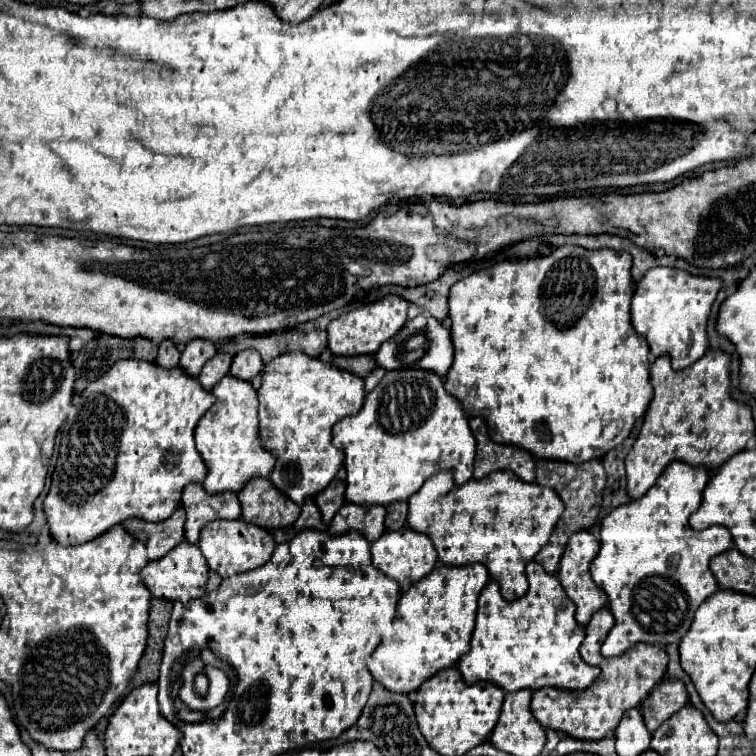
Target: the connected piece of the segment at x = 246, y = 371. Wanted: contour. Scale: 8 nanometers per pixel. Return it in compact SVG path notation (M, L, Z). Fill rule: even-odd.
M247 349L247 351L239 351L237 355L233 355L229 375L243 379L243 381L251 381L261 369L263 369L263 361L259 353L255 353L253 349Z

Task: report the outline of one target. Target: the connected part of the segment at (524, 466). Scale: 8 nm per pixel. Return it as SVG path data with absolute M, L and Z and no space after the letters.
M481 417L469 419L469 425L477 441L473 479L483 479L493 471L511 471L525 483L535 481L535 463L527 451L515 445L501 445L491 441L487 433L487 423Z

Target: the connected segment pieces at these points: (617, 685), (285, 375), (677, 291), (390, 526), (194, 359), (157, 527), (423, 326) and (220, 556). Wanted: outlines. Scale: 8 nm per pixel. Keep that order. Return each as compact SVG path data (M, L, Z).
M607 607L599 609L589 625L585 627L585 641L581 643L581 659L589 665L595 665L601 669L601 675L593 681L593 685L585 691L571 693L571 691L559 691L559 689L541 689L533 693L531 699L531 713L545 729L563 731L565 735L581 741L599 741L611 735L623 713L627 709L639 707L639 703L651 693L657 681L663 679L667 671L667 653L659 645L635 645L627 655L607 659L601 655L601 643L607 637L609 629L613 625L613 615Z
M293 351L293 353L283 353L265 365L261 375L261 387L257 393L259 393L261 447L273 453L275 457L275 467L269 479L275 485L275 489L285 493L297 505L303 505L309 497L315 497L319 491L323 491L343 465L343 453L339 453L339 449L331 445L331 429L339 419L347 415L355 415L363 407L365 401L363 379L331 363L325 363L315 357L307 357L301 351Z
M653 267L635 285L631 303L633 329L645 337L653 355L669 355L675 371L693 365L709 349L707 317L721 287L721 279L695 277L673 267Z
M397 501L397 503L387 505L387 515L385 515L387 531L403 529L405 527L405 519L407 519L407 503L405 501Z
M195 339L191 343L187 343L185 351L181 353L181 361L179 361L179 367L191 375L191 377L197 377L203 369L203 365L207 363L207 359L215 355L215 347L211 341L207 339Z
M179 507L169 519L159 523L145 523L139 519L127 519L123 529L139 539L149 553L149 561L157 561L159 557L167 555L173 547L183 541L183 527L185 527L185 511Z
M419 315L403 325L403 329L385 341L377 351L377 361L383 369L425 369L437 373L441 379L447 375L453 363L453 343L449 331L429 315Z
M241 519L211 521L211 525L205 525L201 529L201 539L197 545L199 545L201 553L205 555L209 569L215 571L221 579L261 567L263 563L267 563L271 559L273 549L275 549L275 541L269 531L263 531L257 525L247 525Z

